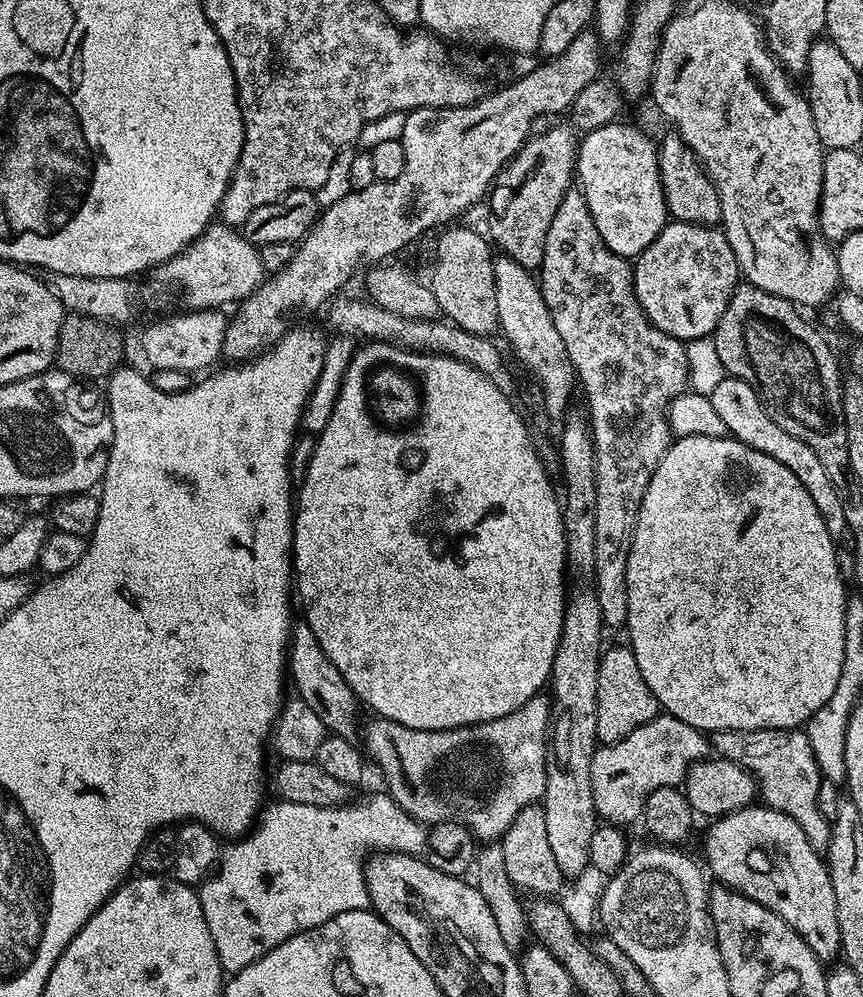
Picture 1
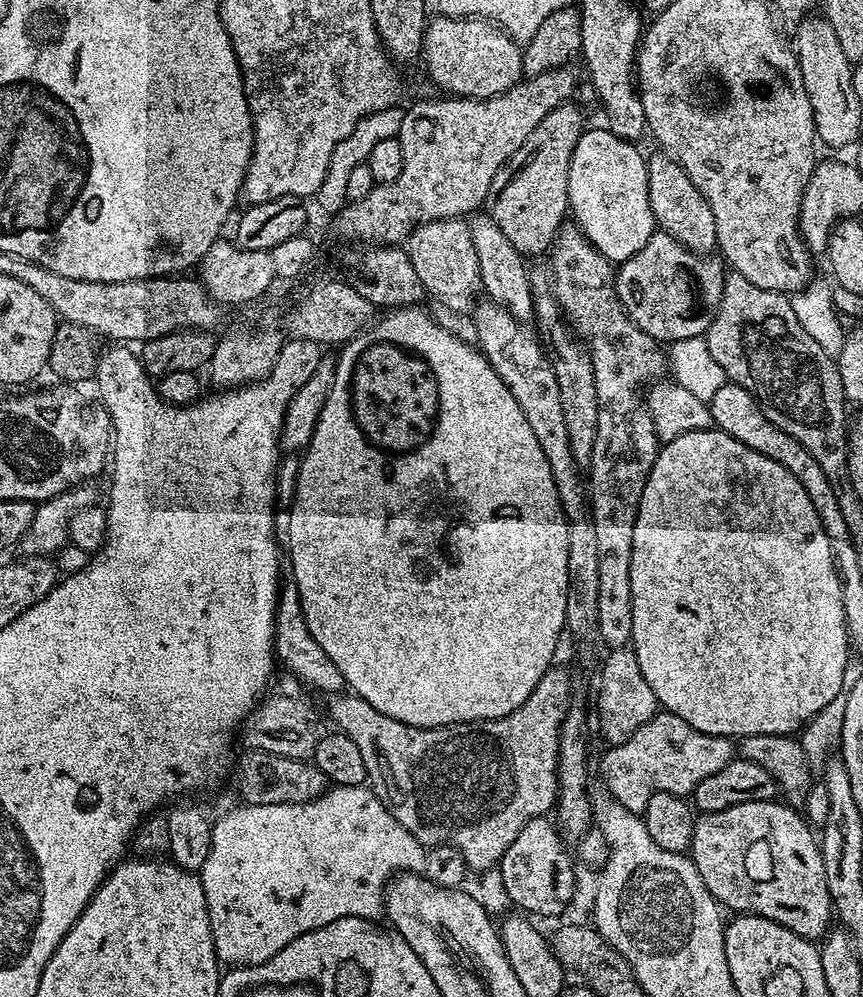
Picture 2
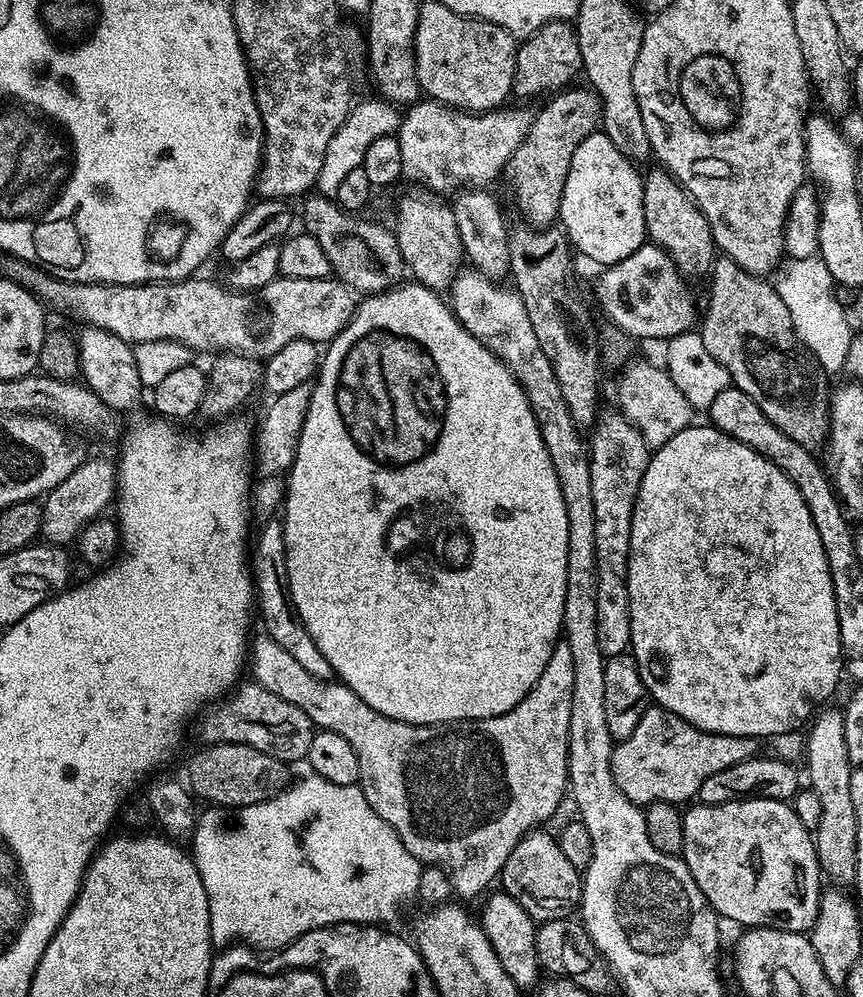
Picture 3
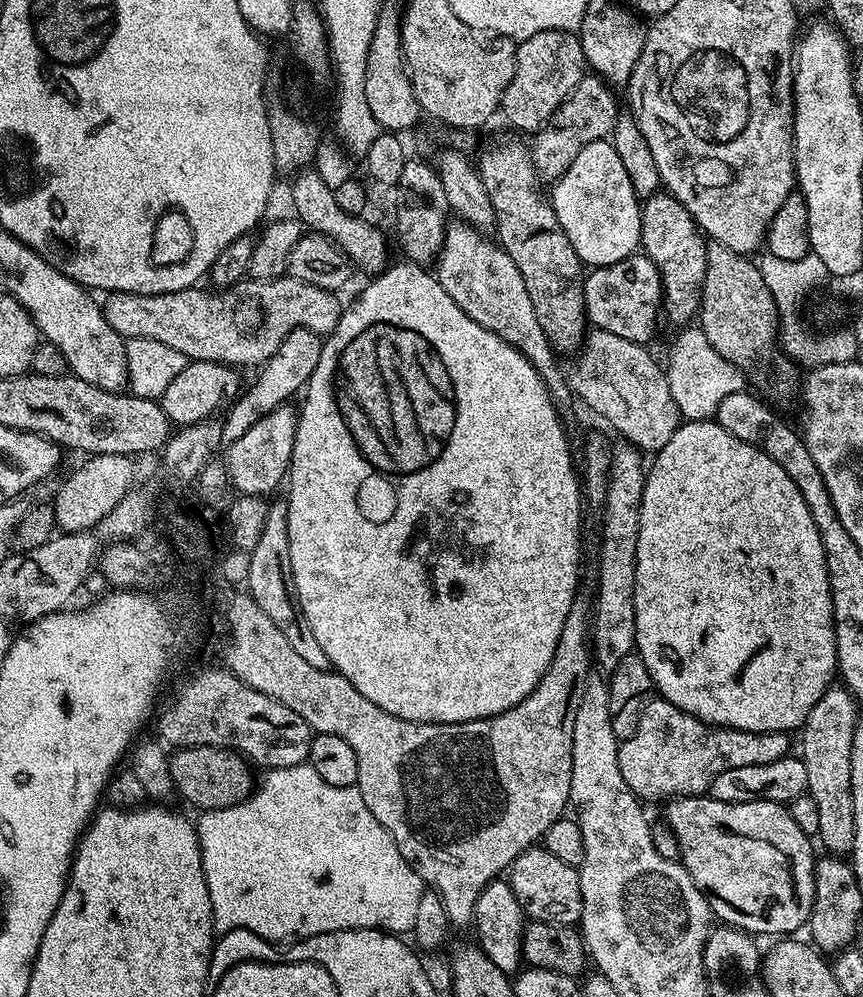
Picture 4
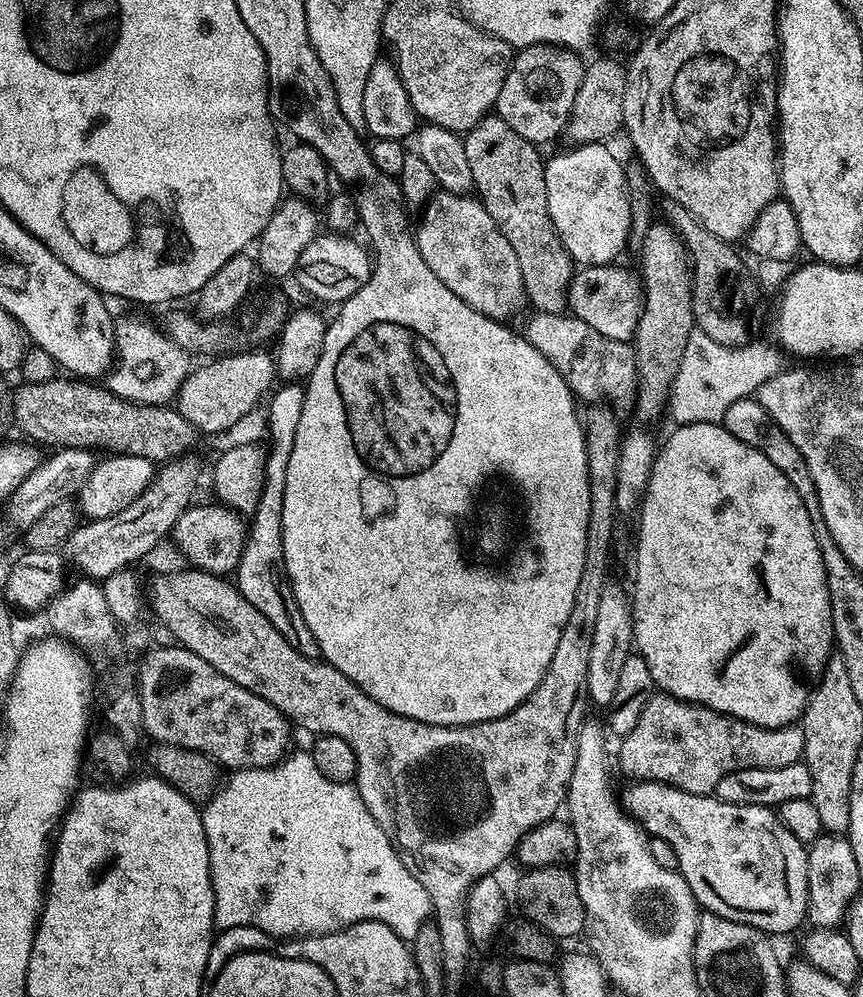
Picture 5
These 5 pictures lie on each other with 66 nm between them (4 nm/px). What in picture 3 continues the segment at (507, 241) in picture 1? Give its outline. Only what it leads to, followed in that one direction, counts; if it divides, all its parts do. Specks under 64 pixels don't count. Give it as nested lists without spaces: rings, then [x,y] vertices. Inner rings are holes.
[[[569,86],[553,95],[548,104],[539,113],[533,115],[532,125],[526,138],[514,150],[508,162],[506,176],[512,179],[512,196],[516,199],[516,208],[525,216],[529,225],[537,228],[546,228],[557,223],[560,215],[560,199],[562,190],[566,186],[566,174],[570,174],[570,158],[574,158],[574,150],[582,146],[582,142],[591,132],[597,131],[601,123],[601,101],[599,94],[588,86],[576,88]]]

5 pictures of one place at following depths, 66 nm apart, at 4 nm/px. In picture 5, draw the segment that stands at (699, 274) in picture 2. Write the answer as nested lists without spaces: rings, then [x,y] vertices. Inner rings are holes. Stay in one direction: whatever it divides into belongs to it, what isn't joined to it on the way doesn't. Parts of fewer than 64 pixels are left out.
[[[620,262],[589,264],[581,267],[568,287],[568,308],[586,326],[598,330],[606,338],[631,341],[644,309],[644,286],[635,271],[623,268]]]

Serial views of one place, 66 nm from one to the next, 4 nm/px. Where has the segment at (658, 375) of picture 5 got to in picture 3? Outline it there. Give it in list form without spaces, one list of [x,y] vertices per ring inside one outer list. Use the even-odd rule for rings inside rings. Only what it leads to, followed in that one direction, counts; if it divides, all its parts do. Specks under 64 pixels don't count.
[[[655,167],[643,177],[642,214],[647,239],[657,244],[685,277],[707,277],[712,270],[712,261],[718,255],[710,222],[706,222],[702,210],[694,203],[686,189],[664,167]]]

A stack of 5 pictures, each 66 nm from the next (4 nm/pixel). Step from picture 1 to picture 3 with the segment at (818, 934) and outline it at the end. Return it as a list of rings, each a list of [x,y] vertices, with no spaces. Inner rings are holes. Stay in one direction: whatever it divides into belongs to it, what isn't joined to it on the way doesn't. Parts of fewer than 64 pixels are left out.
[[[735,800],[725,804],[693,803],[684,818],[684,850],[682,859],[690,870],[698,890],[708,900],[717,917],[744,924],[745,929],[777,928],[787,932],[811,933],[818,918],[818,902],[822,891],[822,873],[816,857],[813,833],[798,819],[791,803],[783,800]]]

